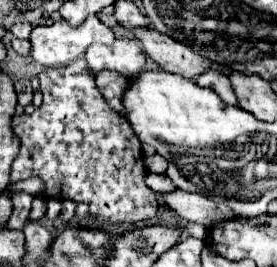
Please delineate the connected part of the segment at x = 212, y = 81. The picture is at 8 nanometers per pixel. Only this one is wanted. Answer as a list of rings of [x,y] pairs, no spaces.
[[[209,70],[201,76],[195,76],[195,82],[199,86],[207,86],[207,88],[213,88],[227,104],[237,104],[237,96],[233,94],[233,88],[231,88],[231,82],[229,78],[223,74],[223,72],[217,72],[217,70]]]

